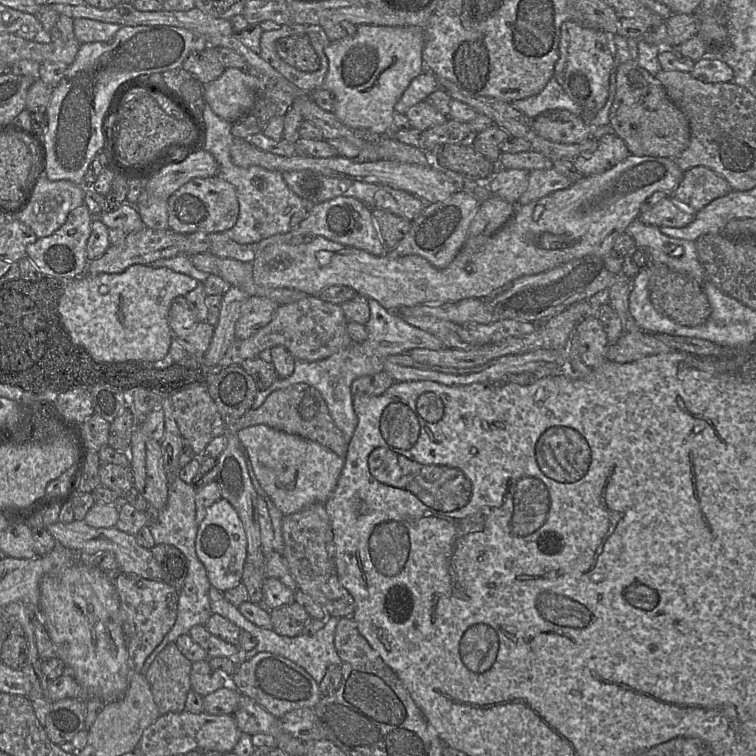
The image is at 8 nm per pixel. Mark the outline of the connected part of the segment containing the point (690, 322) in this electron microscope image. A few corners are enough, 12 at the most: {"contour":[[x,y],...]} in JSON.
{"contour":[[663,263],[652,266],[649,298],[687,327],[712,311],[699,282]]}

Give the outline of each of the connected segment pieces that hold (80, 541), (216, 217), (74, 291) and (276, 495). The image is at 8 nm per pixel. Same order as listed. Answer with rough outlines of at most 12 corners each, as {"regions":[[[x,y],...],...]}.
{"regions":[[[84,520],[47,531],[87,559],[116,556],[119,571],[164,581],[163,569],[135,535]],[[190,180],[167,203],[169,228],[224,232],[239,215],[235,186]],[[166,267],[67,281],[58,311],[102,363],[168,354],[173,300]],[[261,424],[237,436],[284,515],[333,493],[344,459]]]}

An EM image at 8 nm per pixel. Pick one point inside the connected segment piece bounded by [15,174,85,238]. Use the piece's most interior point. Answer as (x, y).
(52, 201)

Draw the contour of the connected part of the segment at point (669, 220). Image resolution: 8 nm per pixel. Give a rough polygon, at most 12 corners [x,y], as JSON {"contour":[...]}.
{"contour":[[671,196],[637,219],[657,227],[685,227],[695,213]]}

